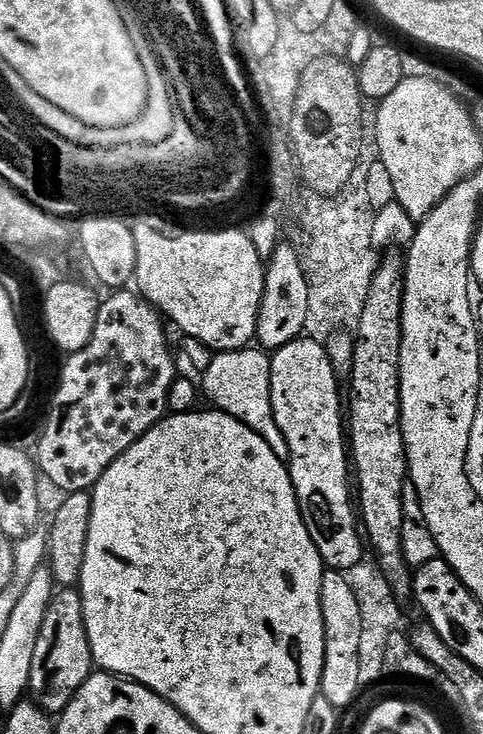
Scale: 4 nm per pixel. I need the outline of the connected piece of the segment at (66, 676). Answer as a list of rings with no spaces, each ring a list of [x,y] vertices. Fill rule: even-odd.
[[[68,586],[63,590],[57,591],[53,595],[52,600],[48,603],[48,609],[46,610],[46,618],[42,622],[42,630],[38,634],[38,642],[34,646],[34,662],[32,663],[32,669],[30,670],[30,682],[28,683],[30,689],[30,696],[33,701],[39,707],[43,708],[45,712],[49,714],[59,714],[63,712],[64,707],[76,697],[76,691],[78,691],[84,683],[94,675],[94,661],[92,659],[92,647],[88,641],[88,631],[86,630],[86,622],[84,621],[84,603],[80,597],[79,591],[75,587]]]

